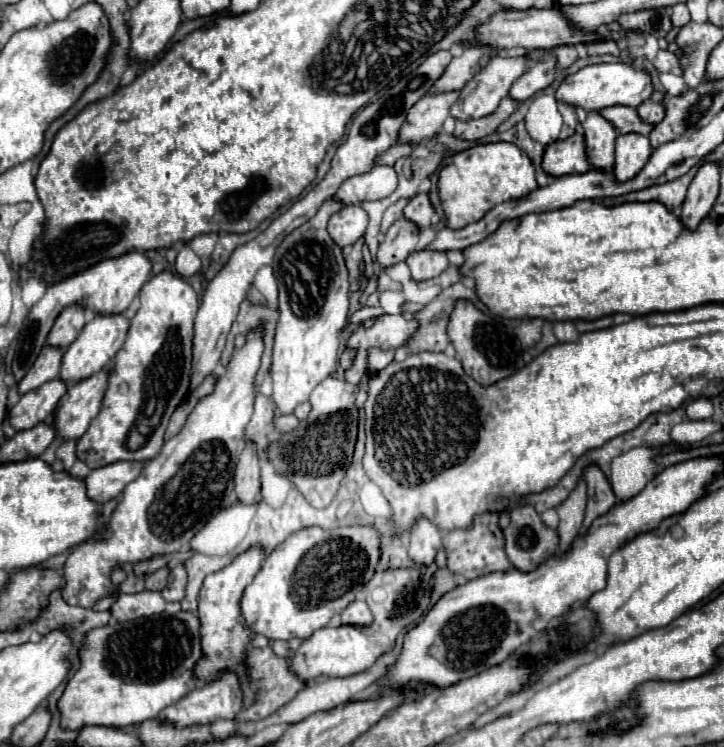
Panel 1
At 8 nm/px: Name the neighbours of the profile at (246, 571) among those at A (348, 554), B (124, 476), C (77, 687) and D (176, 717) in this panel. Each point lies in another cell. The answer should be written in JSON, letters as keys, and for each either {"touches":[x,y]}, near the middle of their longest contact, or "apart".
{"A":{"touches":[243,593]},"B":"apart","C":{"touches":[200,648]},"D":{"touches":[237,680]}}

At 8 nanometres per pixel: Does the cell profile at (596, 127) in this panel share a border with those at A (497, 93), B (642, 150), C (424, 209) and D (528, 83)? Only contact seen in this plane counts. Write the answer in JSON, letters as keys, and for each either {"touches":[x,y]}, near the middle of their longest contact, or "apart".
{"A":"apart","B":{"touches":[614,153]},"C":"apart","D":"apart"}

